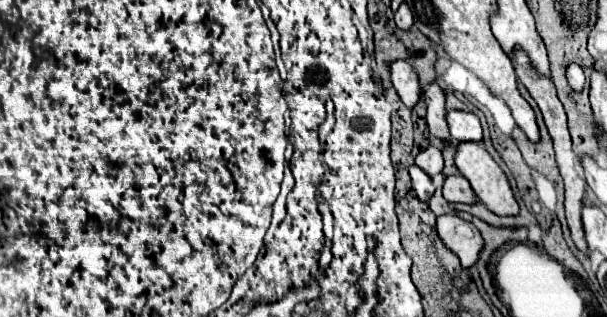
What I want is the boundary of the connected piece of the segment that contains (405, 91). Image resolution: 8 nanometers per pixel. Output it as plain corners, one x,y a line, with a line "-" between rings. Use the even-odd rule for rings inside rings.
398,59
398,61
390,63
390,79
392,79
392,85
394,85
396,93
400,95
402,103
406,107
414,107
420,97
420,91
422,91
418,85
416,71
406,61

